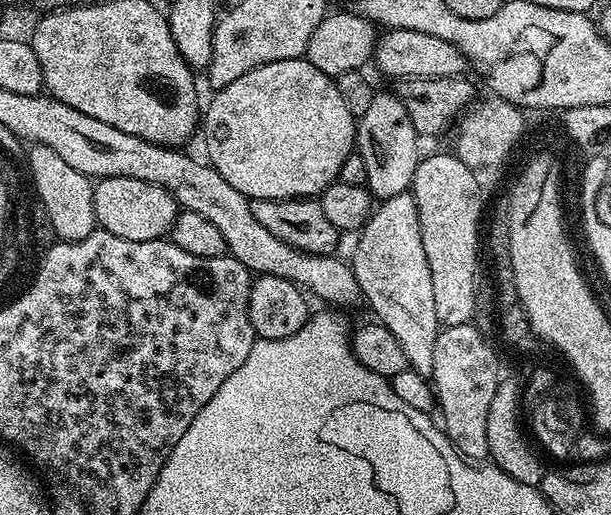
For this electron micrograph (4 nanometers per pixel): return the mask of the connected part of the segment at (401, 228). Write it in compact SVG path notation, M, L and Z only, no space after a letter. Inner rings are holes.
M410 190L385 197L379 204L382 205L371 211L366 225L357 233L358 245L348 263L356 274L363 301L367 305L370 303L371 310L378 315L375 316L377 323L396 334L396 342L400 342L400 350L404 350L407 365L421 376L430 378L433 374L433 347L440 325L436 318L432 270L428 270L428 258L424 258L420 210Z

